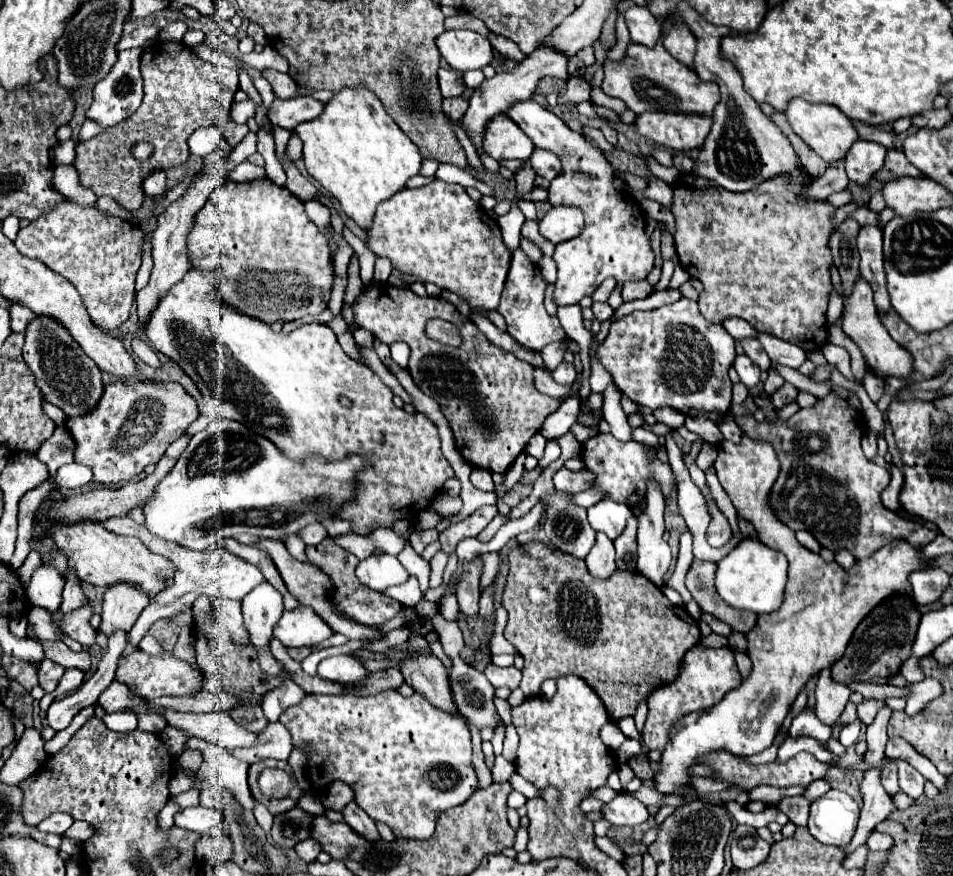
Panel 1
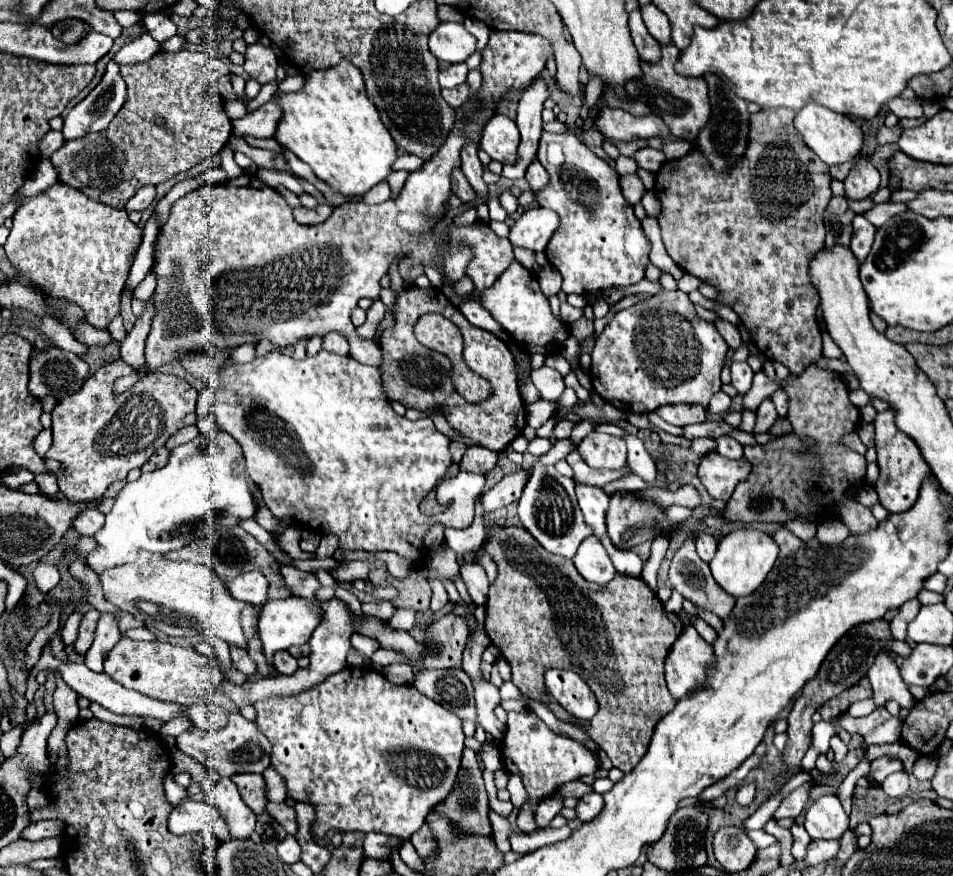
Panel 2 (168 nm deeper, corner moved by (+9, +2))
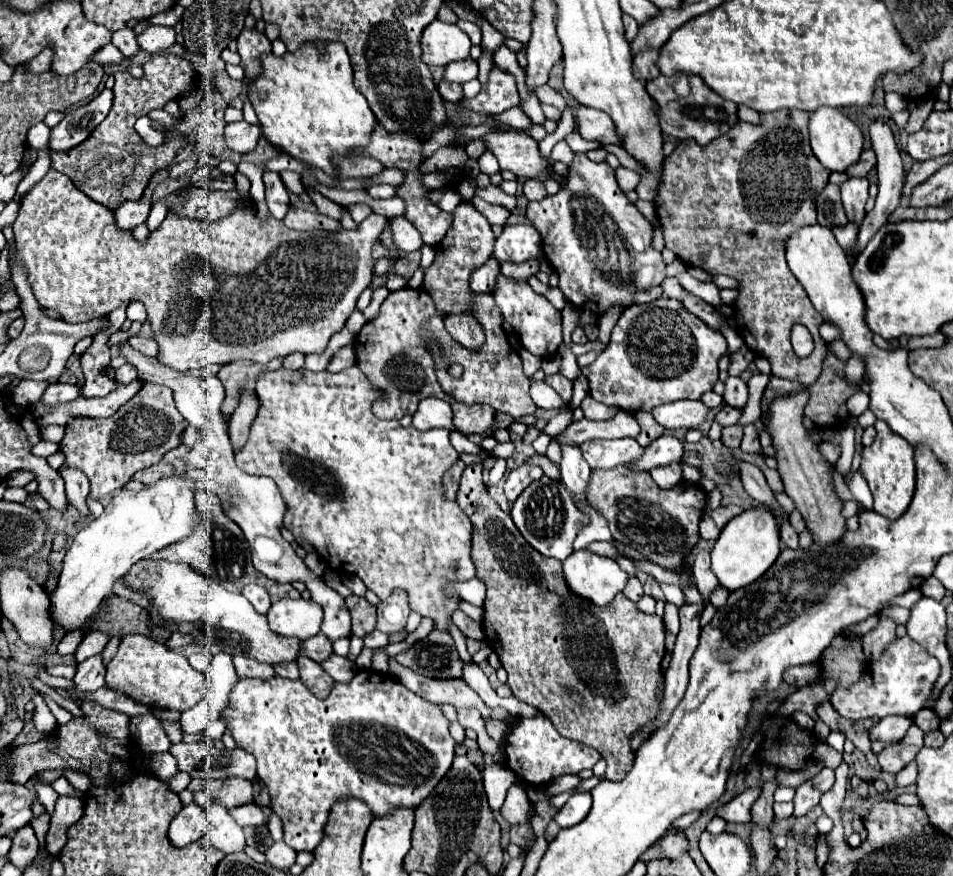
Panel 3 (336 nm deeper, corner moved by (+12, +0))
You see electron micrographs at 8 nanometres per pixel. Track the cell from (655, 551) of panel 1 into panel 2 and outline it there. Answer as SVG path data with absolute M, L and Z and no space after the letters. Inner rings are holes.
M626 435L624 437L626 445L628 445L628 465L632 469L632 473L640 475L646 481L654 481L656 477L656 465L650 457L650 453L644 449L644 443L636 437L636 435Z

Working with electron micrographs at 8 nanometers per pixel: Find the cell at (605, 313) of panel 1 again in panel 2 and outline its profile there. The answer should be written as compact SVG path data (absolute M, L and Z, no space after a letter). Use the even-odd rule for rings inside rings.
M580 317L578 321L574 321L570 325L570 333L576 337L576 339L588 339L592 333L594 333L594 325L592 321L588 321L586 317Z

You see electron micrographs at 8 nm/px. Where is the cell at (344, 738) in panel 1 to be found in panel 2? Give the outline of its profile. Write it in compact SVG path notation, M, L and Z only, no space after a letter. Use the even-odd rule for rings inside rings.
M344 667L344 671L330 675L328 679L324 679L324 683L318 683L316 687L312 687L312 691L302 691L300 695L290 695L290 697L286 695L280 699L264 699L260 703L254 703L254 707L256 707L256 727L260 727L260 733L264 733L268 737L268 741L272 743L270 765L276 769L278 775L284 777L290 799L308 803L314 807L316 819L312 823L310 831L320 841L326 839L324 835L330 831L342 831L342 833L346 833L346 831L364 831L364 833L376 831L376 833L386 833L386 835L394 835L394 837L408 841L412 837L412 833L416 833L424 825L426 815L436 807L436 803L440 803L450 793L450 789L456 781L456 773L458 773L462 749L464 749L464 733L462 733L460 719L456 715L452 715L452 711L444 709L440 703L424 697L414 685L394 685L380 671L376 671L372 667L360 667L360 669Z

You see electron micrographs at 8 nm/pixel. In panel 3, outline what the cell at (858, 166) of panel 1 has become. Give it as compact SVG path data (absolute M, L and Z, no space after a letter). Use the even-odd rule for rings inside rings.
M849 177L841 185L841 197L843 197L847 217L851 221L863 221L865 201L869 199L869 181L867 181L867 177L863 177L863 179Z

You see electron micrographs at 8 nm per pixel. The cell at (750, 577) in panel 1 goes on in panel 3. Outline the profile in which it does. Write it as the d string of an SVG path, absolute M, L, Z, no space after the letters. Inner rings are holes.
M749 509L741 517L729 521L711 549L711 571L727 591L737 591L759 579L779 555L779 527L769 509Z

